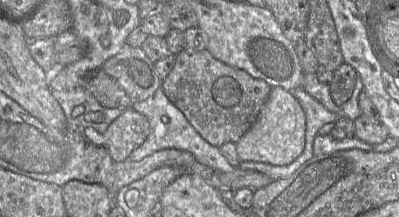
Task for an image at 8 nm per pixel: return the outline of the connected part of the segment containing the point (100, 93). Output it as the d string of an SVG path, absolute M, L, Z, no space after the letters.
M102 68L86 74L84 87L106 108L127 108L132 104L117 80Z

